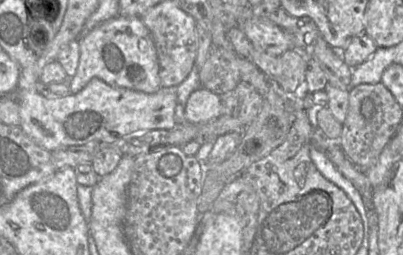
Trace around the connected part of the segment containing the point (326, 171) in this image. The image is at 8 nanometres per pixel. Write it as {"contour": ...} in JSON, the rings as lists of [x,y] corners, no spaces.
{"contour":[[[314,145],[311,146],[310,158],[318,171],[326,179],[337,185],[347,194],[361,216],[364,225],[364,233],[368,233],[370,228],[368,224],[367,212],[361,195],[357,189],[346,177],[341,174],[341,172],[336,168],[336,166],[332,163],[332,161],[328,158],[327,154],[323,150]]]}

